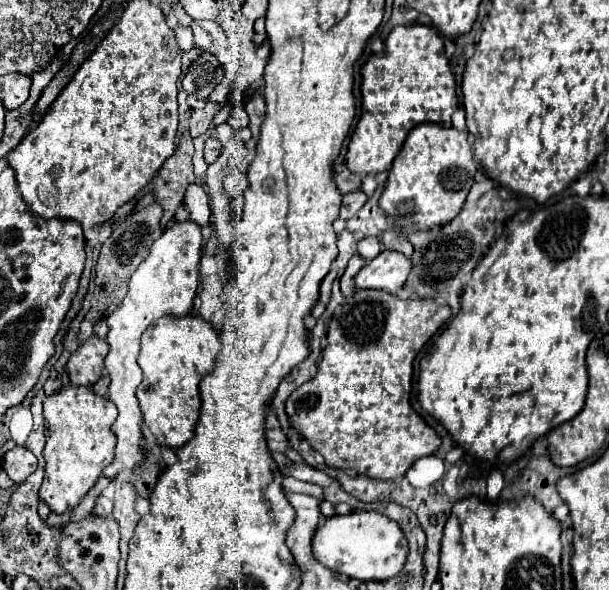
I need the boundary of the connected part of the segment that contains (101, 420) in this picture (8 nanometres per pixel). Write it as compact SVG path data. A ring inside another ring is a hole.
M63 387L43 401L43 415L47 427L43 457L47 465L39 497L51 511L63 513L79 503L111 463L115 451L115 433L111 427L117 419L117 407L107 397L93 393L91 387Z

